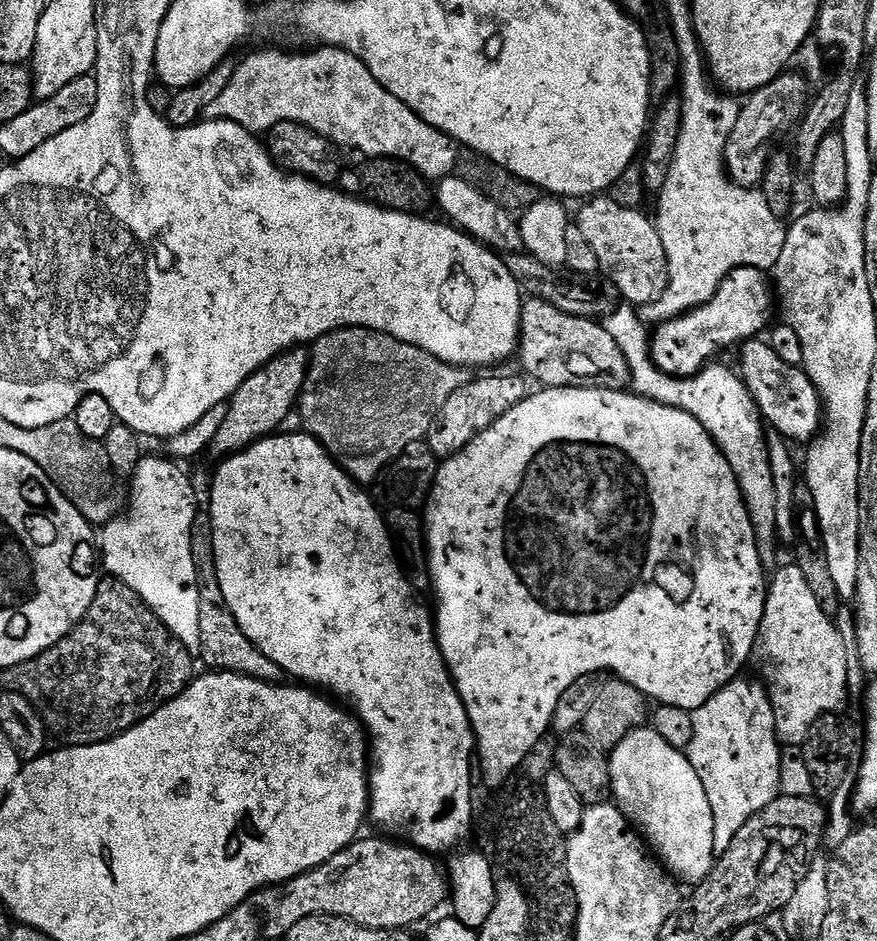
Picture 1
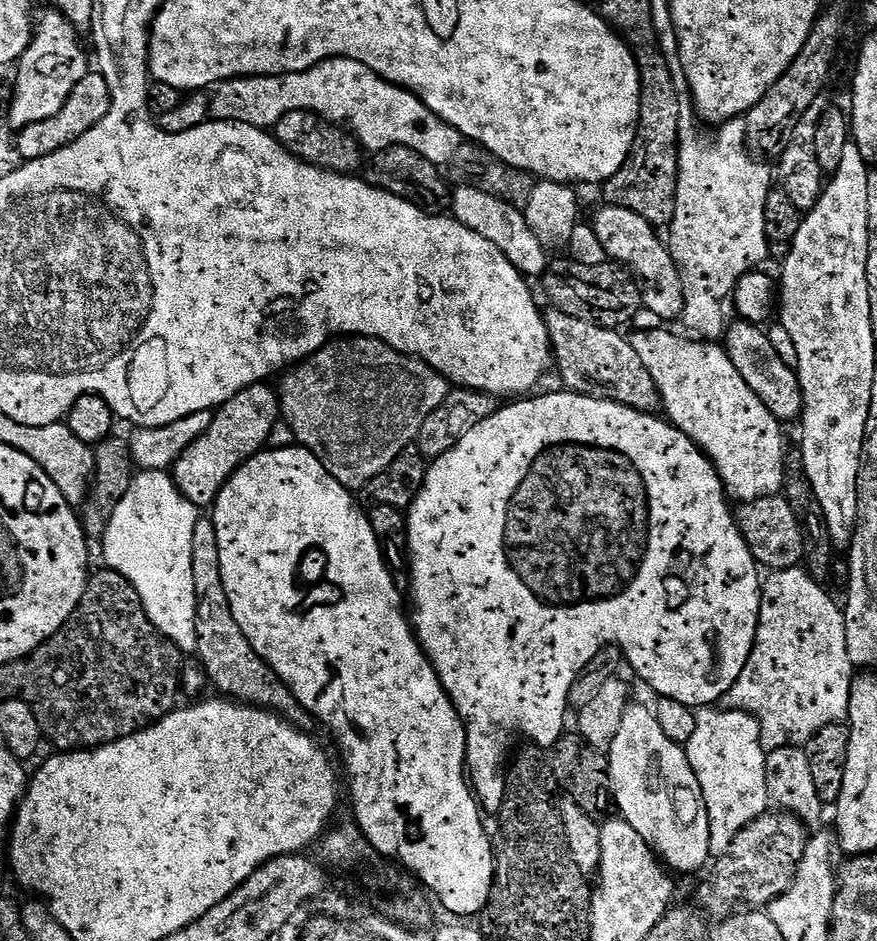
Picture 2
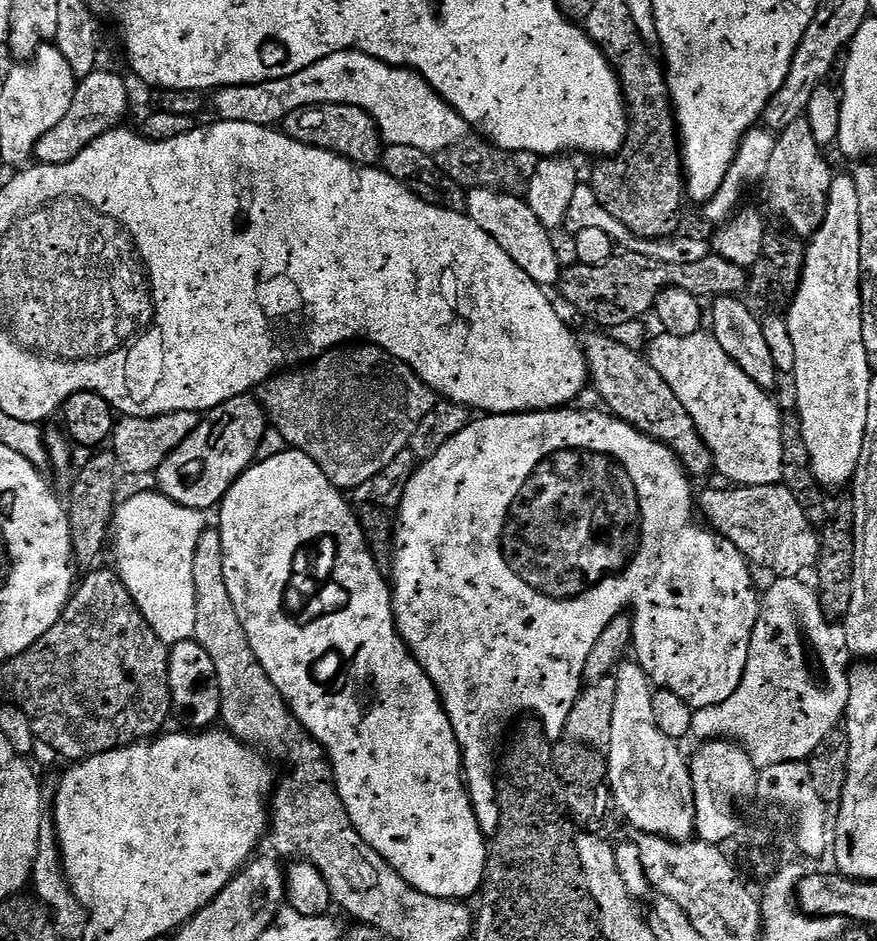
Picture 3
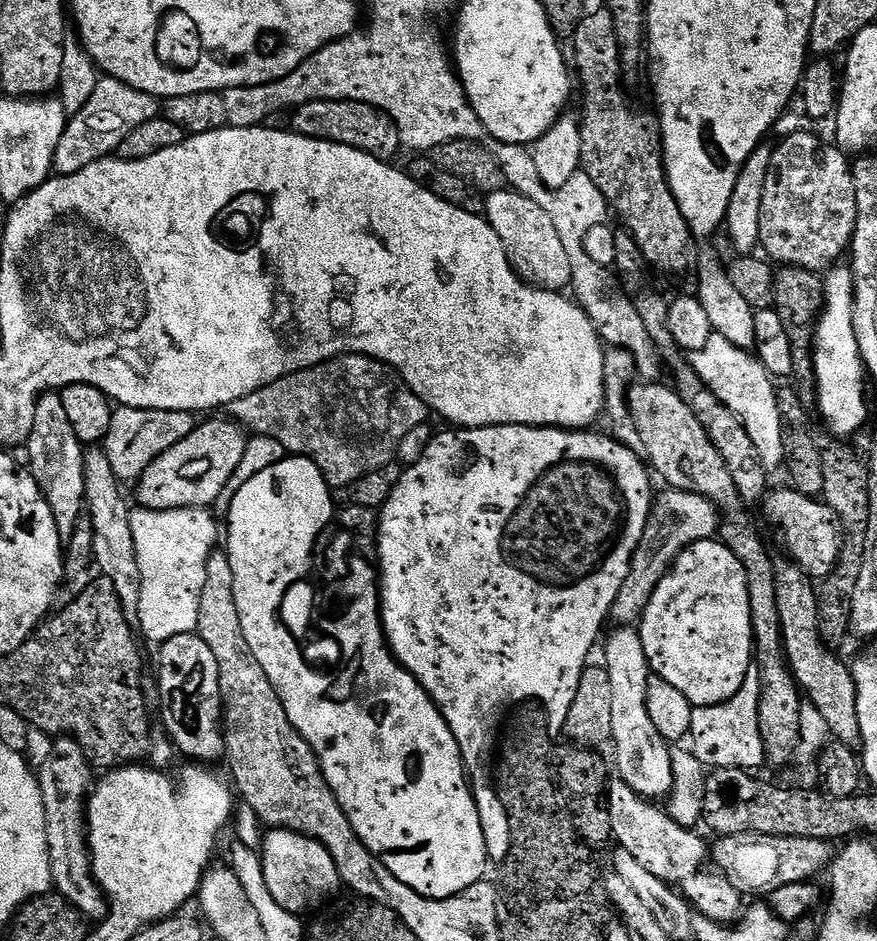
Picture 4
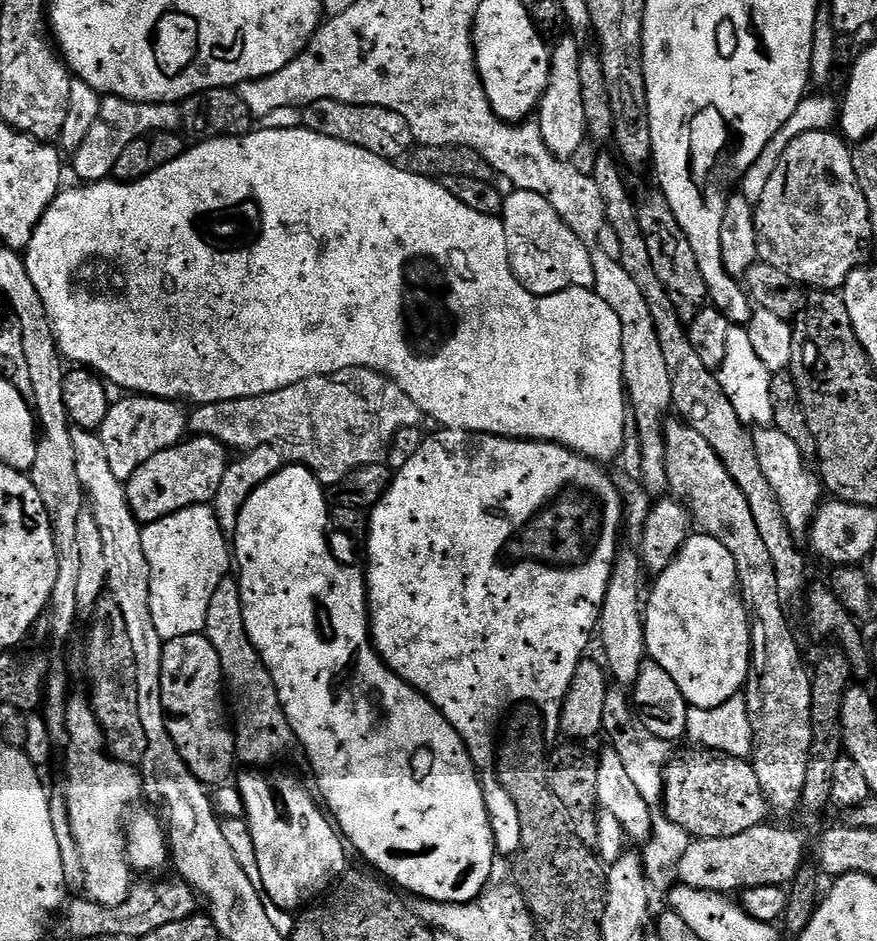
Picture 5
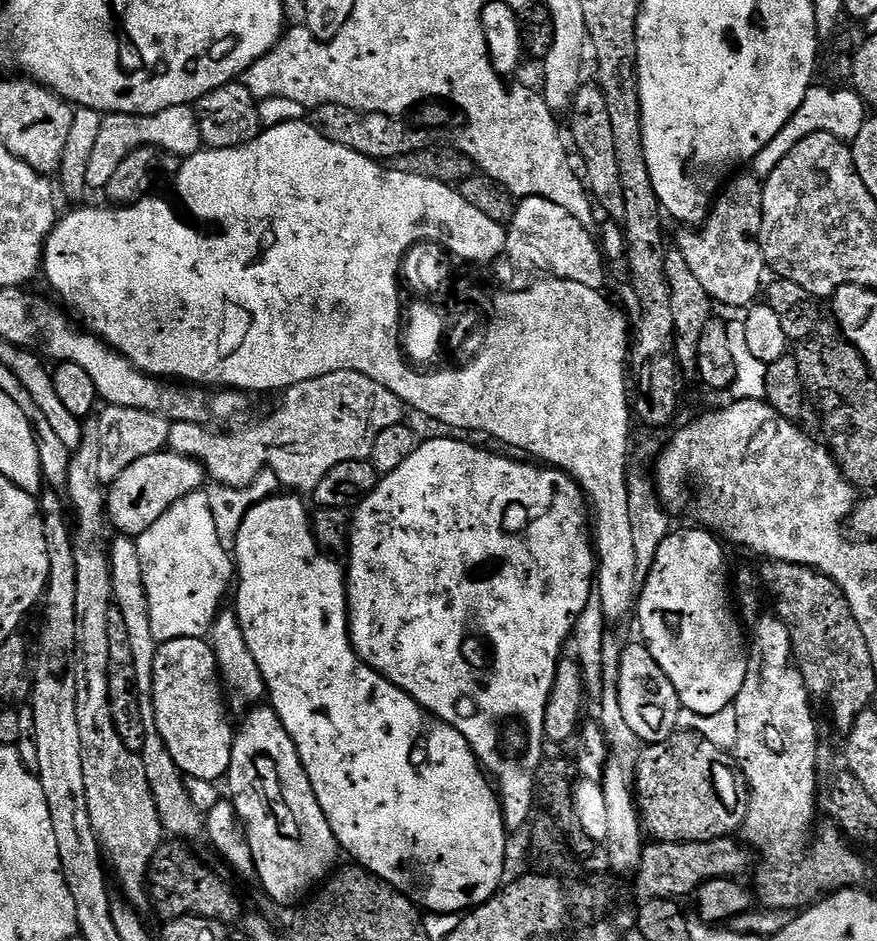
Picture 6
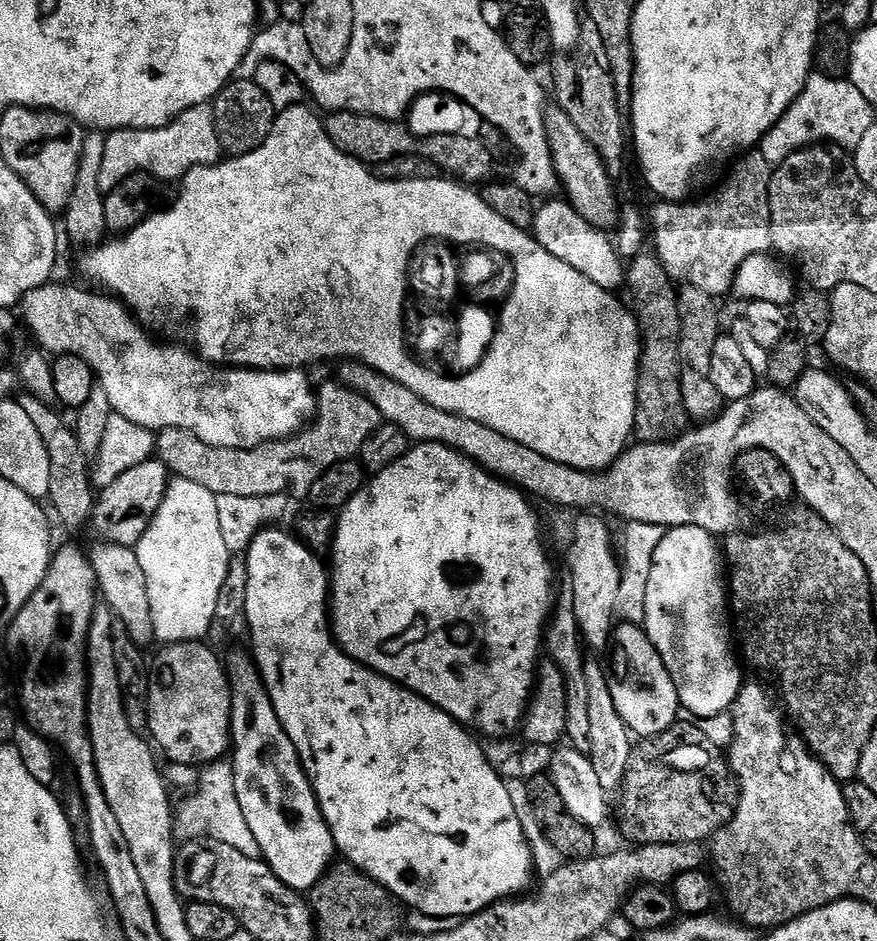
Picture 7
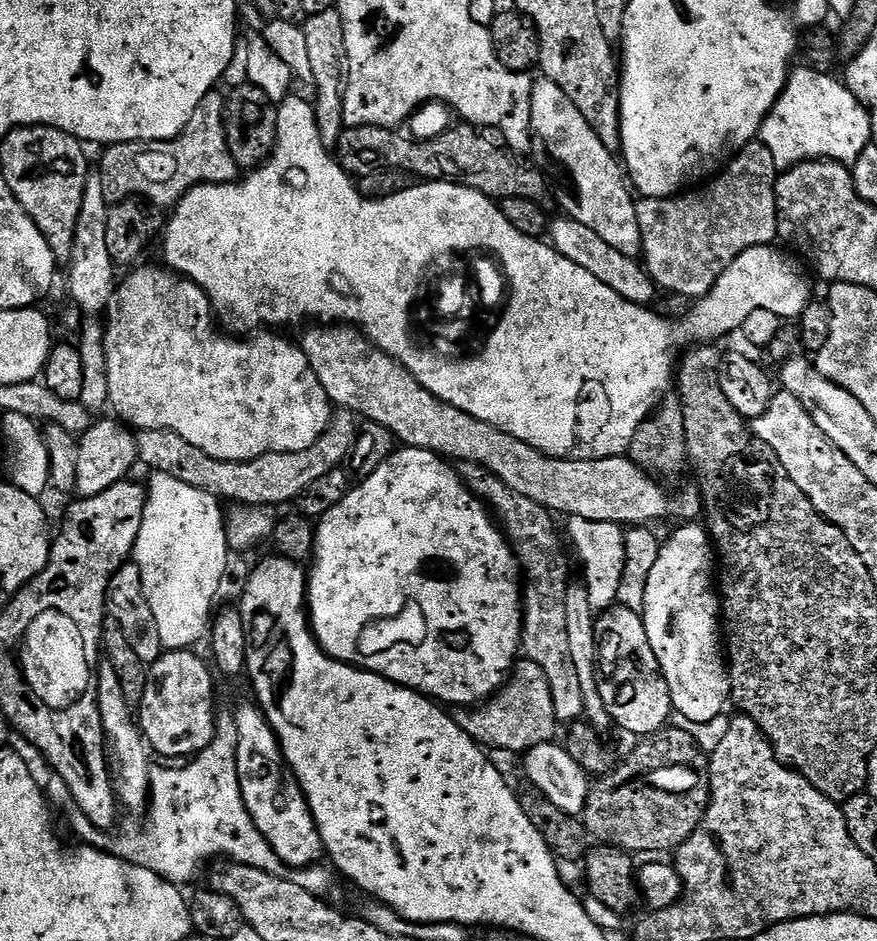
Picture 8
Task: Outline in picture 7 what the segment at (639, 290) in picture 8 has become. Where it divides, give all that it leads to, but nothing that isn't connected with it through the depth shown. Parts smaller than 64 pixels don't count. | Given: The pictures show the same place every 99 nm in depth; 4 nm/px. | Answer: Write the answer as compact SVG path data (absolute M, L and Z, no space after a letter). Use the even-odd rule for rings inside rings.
M560 200L537 211L534 239L554 258L560 258L562 262L566 262L566 266L578 270L578 274L586 274L586 278L590 278L594 286L602 286L611 293L623 289L626 284L626 264L617 252L617 245L611 239L608 241L609 233L590 226L590 222L579 216L571 204Z

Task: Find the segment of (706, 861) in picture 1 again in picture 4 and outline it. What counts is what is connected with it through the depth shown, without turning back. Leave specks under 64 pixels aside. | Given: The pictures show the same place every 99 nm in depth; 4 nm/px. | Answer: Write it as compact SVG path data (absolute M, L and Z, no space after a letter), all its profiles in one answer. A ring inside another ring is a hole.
M616 626L603 641L602 667L610 674L610 714L614 717L611 743L616 744L616 768L624 780L640 796L667 797L673 788L673 772L669 741L654 730L650 710L646 710L646 686L650 679L650 661L646 640L632 626ZM649 667L649 668L648 668ZM649 672L649 673L648 673Z

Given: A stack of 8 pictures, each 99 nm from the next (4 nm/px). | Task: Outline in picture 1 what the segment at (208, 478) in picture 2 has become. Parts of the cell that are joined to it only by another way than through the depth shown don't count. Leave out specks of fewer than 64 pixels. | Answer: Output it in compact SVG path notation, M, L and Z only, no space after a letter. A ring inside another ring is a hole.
M303 347L293 348L290 352L275 356L268 365L259 368L253 376L246 378L246 382L242 382L242 386L238 386L232 399L227 401L226 422L222 422L222 428L218 434L214 434L211 455L227 458L276 432L278 422L282 422L282 418L286 418L286 414L297 407L304 378L308 373L308 357L309 353Z

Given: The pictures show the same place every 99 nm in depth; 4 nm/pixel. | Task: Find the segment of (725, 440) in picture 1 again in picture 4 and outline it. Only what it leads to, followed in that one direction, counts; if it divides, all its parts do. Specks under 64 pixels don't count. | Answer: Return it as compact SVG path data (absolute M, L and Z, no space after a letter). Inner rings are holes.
M713 334L702 350L691 353L690 363L709 390L744 423L750 442L758 446L762 466L769 470L779 469L784 463L784 424L778 414L778 388L772 385L775 384L773 377L769 376L755 355Z

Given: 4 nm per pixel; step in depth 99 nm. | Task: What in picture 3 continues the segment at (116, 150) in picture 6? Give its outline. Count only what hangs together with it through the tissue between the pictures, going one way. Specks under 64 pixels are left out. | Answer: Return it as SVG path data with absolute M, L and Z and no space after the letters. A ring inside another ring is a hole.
M98 70L94 74L83 77L77 83L74 102L70 102L70 110L66 110L66 118L54 126L54 130L42 134L42 138L36 147L35 159L41 164L65 164L90 142L94 142L99 136L111 132L112 129L121 127L125 123L124 115L128 112L128 88L124 85L124 80L120 76L115 76L112 72Z

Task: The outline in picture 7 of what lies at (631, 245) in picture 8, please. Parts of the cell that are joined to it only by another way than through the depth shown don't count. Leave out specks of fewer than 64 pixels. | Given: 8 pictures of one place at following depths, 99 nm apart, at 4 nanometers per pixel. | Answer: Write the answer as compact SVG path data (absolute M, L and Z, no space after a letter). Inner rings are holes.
M552 106L544 113L546 138L549 140L550 154L553 158L553 168L559 180L559 187L566 197L567 203L590 226L601 230L612 230L617 227L620 219L621 205L616 204L616 192L612 189L613 177L610 175L608 165L602 162L599 154L582 138L574 122L566 118L560 107Z

